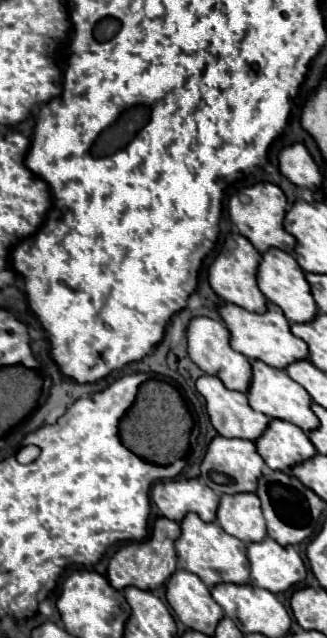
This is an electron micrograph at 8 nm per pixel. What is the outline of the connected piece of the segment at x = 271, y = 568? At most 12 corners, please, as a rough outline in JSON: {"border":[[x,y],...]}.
{"border":[[269,537],[247,547],[251,583],[287,591],[307,575],[299,553]]}

